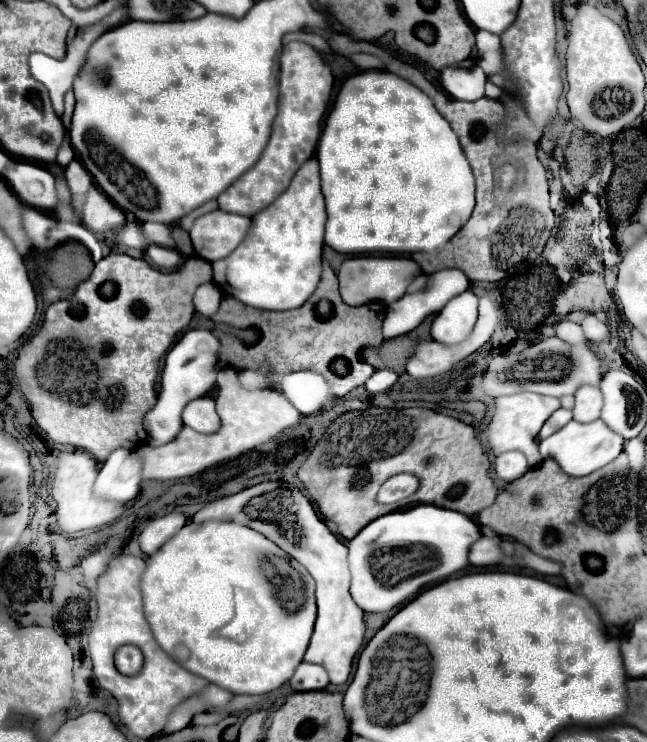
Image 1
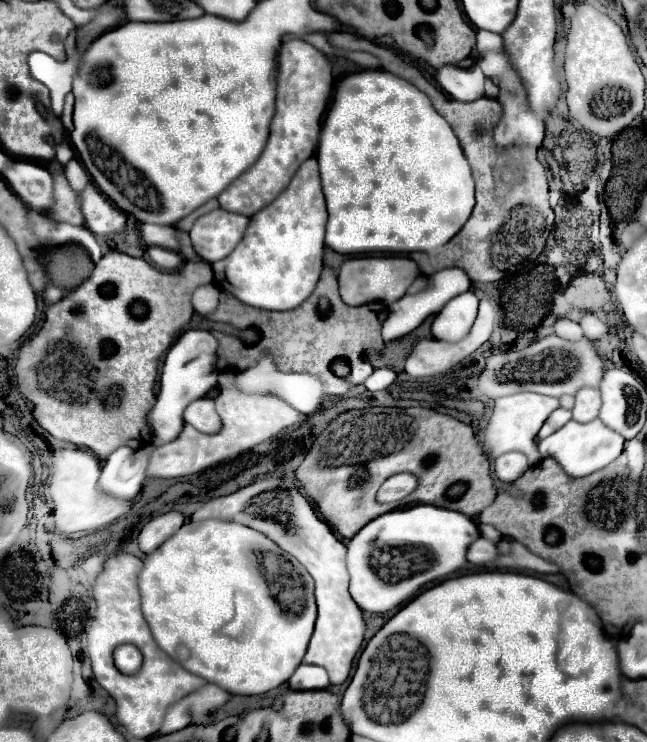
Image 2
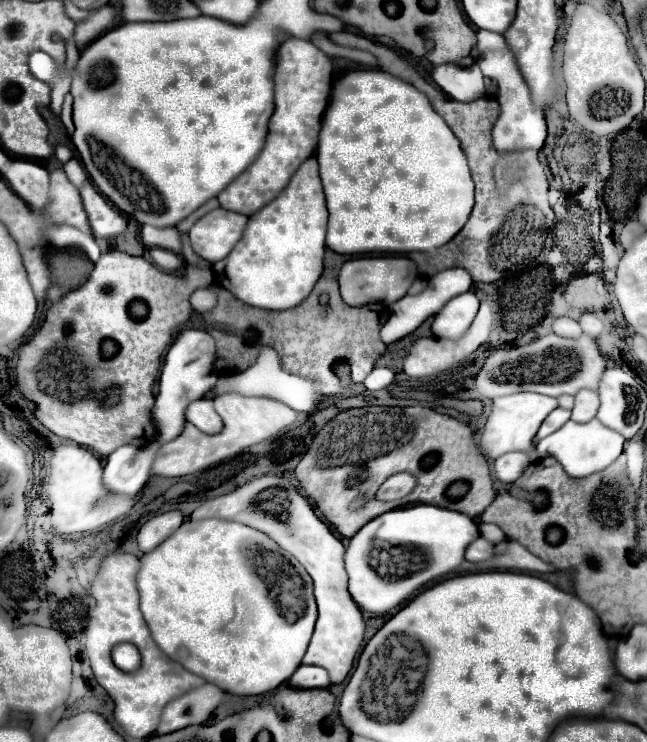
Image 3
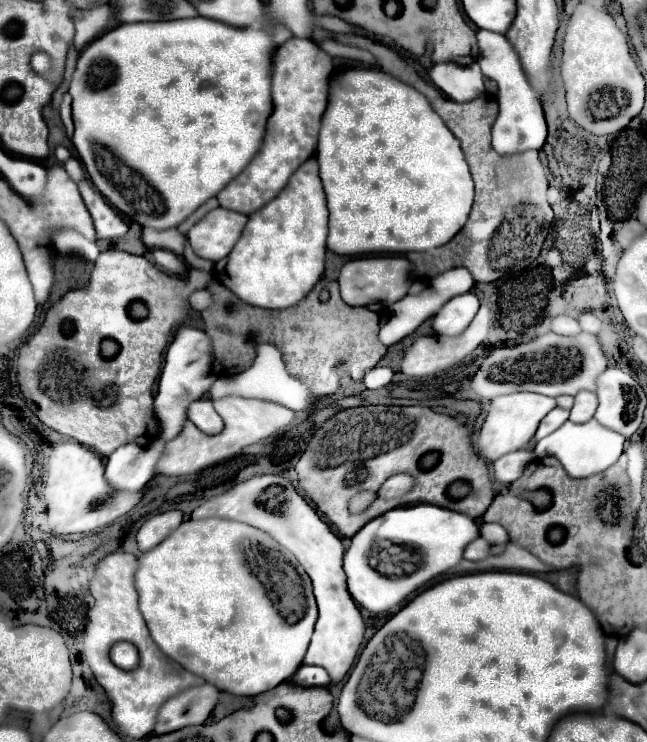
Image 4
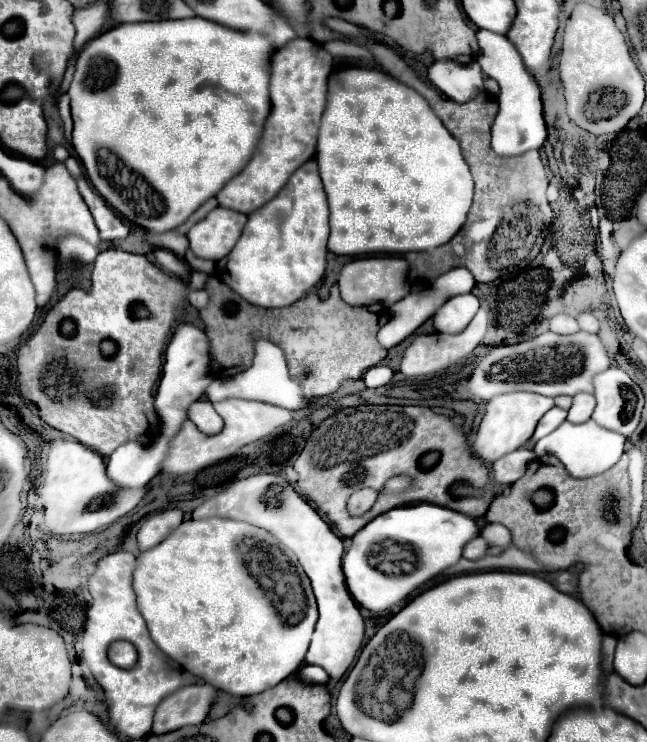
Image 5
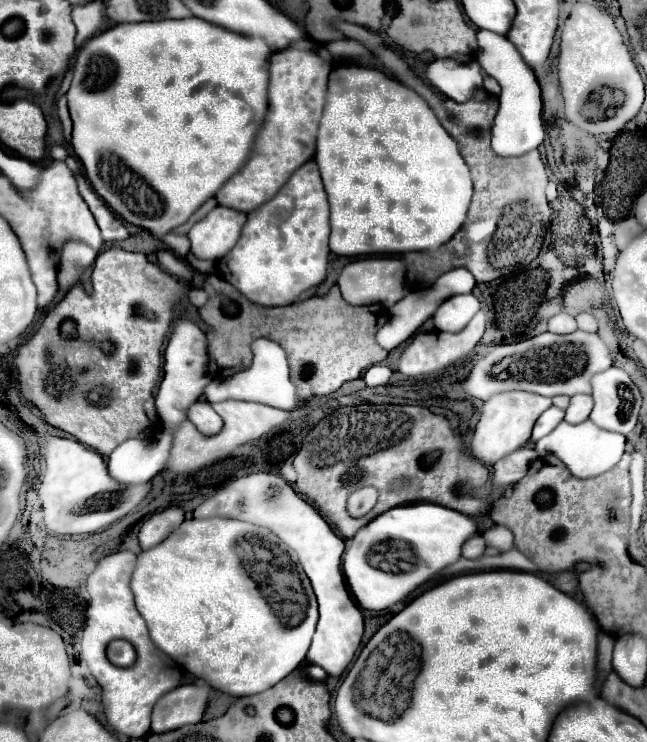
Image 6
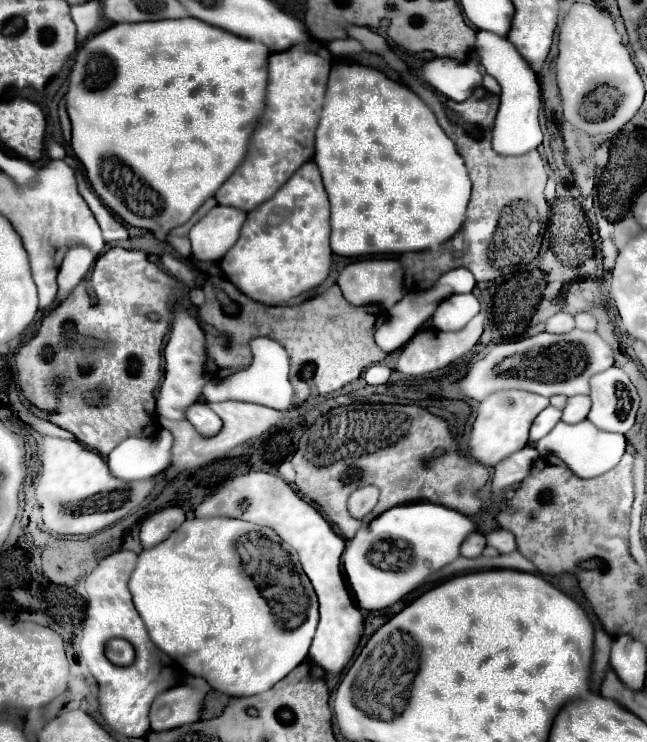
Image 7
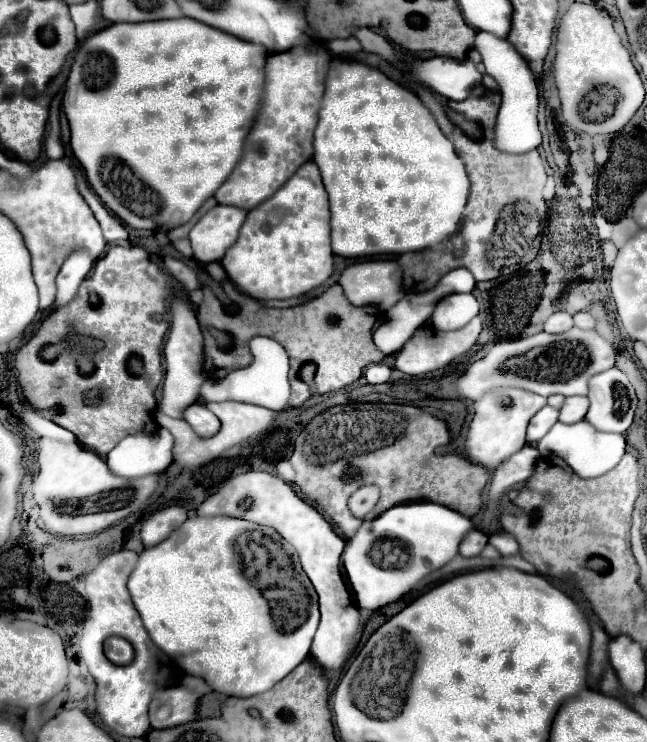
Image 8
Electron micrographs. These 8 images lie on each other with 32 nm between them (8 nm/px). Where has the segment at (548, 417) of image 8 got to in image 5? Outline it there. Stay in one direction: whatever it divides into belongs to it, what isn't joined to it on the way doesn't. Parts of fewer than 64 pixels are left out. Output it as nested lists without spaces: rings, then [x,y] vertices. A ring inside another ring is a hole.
[[[552,408],[552,410],[548,410],[548,412],[542,416],[542,420],[538,422],[538,428],[536,428],[536,432],[534,432],[530,444],[538,442],[540,438],[544,438],[544,436],[550,434],[552,430],[556,430],[556,428],[566,420],[566,416],[568,416],[568,410],[562,410],[562,408]]]

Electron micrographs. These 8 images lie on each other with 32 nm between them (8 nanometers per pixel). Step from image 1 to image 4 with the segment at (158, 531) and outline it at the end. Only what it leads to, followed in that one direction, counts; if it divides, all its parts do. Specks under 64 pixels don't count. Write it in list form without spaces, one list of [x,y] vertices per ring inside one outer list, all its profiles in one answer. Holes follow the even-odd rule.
[[[168,510],[162,514],[150,516],[142,528],[140,528],[140,550],[148,552],[154,546],[158,546],[162,540],[166,540],[180,524],[182,524],[182,512],[180,510]]]

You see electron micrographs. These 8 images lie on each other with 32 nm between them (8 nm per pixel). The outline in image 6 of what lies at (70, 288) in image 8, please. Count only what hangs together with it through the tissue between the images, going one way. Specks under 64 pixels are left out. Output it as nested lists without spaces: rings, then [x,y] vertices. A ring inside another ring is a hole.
[[[68,240],[68,242],[64,242],[64,246],[62,246],[62,288],[64,290],[72,288],[78,282],[80,274],[94,262],[96,256],[98,256],[98,252],[94,254],[94,250],[88,244],[82,244],[82,240]]]

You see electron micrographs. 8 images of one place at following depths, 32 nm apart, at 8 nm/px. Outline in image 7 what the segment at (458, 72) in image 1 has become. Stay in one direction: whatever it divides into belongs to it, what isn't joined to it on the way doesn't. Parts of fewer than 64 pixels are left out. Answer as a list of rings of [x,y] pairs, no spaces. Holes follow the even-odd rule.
[[[434,58],[424,64],[420,78],[454,102],[468,100],[474,88],[482,84],[482,74],[474,60],[458,62],[452,58]]]

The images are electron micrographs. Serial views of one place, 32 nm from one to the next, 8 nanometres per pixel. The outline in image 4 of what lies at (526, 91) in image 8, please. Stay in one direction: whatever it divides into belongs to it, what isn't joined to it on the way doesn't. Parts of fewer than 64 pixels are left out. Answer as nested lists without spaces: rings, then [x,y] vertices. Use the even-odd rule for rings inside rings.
[[[478,30],[478,46],[480,46],[480,58],[478,64],[482,68],[482,74],[496,80],[498,84],[498,104],[500,114],[496,118],[496,136],[504,144],[504,154],[518,154],[524,150],[540,150],[546,142],[546,122],[544,112],[536,100],[536,92],[528,78],[522,72],[520,60],[508,40],[502,34],[490,32],[490,30]]]

